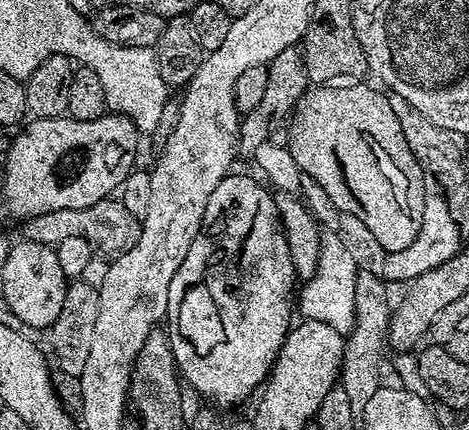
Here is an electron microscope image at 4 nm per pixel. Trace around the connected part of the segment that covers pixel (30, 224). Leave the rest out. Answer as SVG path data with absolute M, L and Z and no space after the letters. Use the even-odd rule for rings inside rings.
M114 197L101 200L88 208L62 209L60 211L45 212L41 216L26 219L22 234L26 241L43 243L46 246L58 246L62 240L81 237L90 244L94 253L108 256L118 256L128 250L139 239L141 229L140 219L125 208L125 204Z

